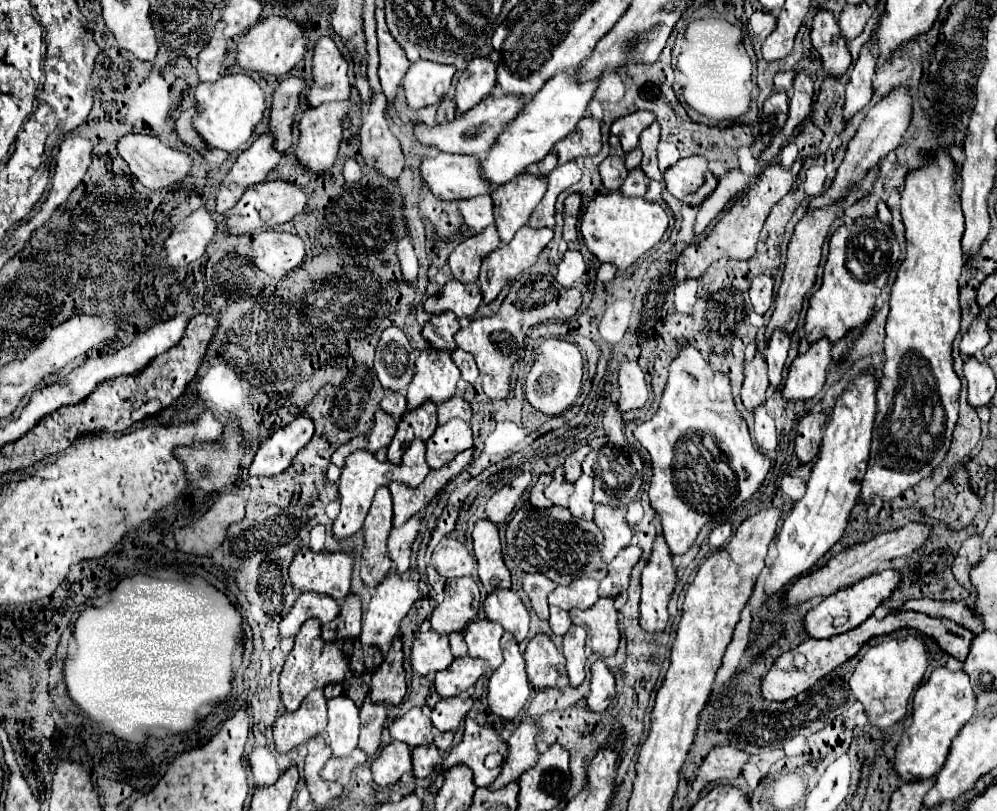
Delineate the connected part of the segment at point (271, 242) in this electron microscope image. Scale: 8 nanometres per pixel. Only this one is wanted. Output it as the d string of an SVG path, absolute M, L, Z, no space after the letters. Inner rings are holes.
M267 230L253 238L253 262L269 276L281 278L301 264L305 240L299 234Z

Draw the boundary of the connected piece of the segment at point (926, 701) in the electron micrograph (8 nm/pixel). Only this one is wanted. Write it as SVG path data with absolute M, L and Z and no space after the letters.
M939 666L931 672L927 684L921 684L913 698L913 724L901 736L895 754L895 770L905 780L931 778L943 768L947 752L951 750L951 740L963 728L963 724L975 712L975 692L970 686L968 675L959 670L951 672Z

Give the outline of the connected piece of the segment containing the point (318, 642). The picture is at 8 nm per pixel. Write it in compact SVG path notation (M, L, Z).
M307 620L299 634L295 636L295 646L283 666L281 678L279 678L279 690L281 690L281 702L287 712L293 712L299 708L299 704L305 700L309 692L315 688L325 688L327 684L337 684L343 680L347 672L347 658L339 650L337 644L329 644L321 640L321 624L319 620Z

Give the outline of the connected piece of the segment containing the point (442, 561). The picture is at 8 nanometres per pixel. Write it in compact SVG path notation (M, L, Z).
M445 538L437 544L431 556L431 564L445 578L459 578L459 576L473 574L475 558L469 554L469 550L459 540Z

